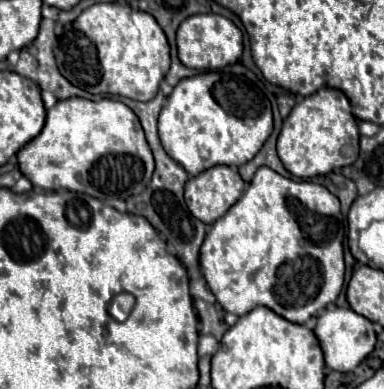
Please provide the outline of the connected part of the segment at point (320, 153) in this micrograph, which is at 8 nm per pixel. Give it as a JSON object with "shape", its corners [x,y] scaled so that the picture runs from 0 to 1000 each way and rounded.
{"shape":[[[839,226],[776,262],[740,308],[724,350],[724,401],[760,452],[813,458],[922,422],[932,406],[932,355],[932,319],[917,298],[901,242],[875,226]]]}

